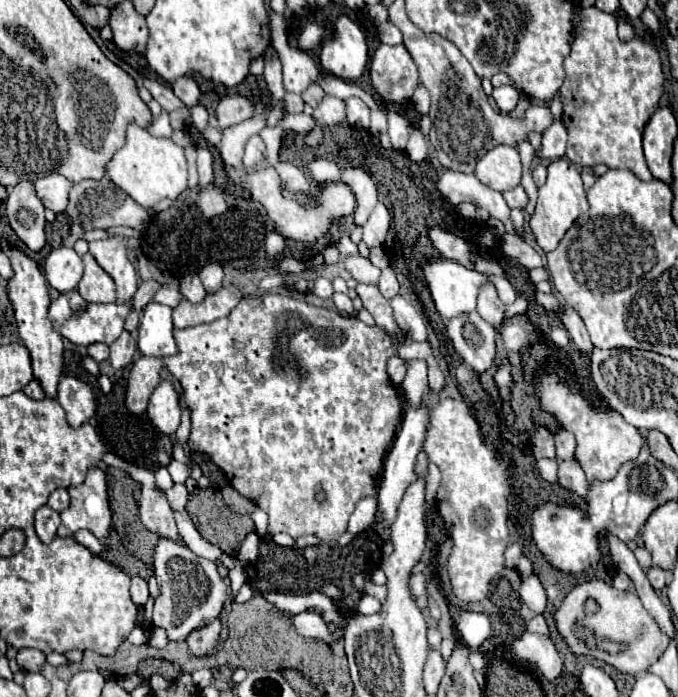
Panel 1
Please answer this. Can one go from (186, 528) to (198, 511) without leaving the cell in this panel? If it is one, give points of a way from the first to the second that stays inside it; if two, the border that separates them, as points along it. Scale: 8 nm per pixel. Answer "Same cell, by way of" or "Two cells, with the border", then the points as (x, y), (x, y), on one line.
Two cells, with the border (184, 512), (192, 520), (199, 534), (207, 542), (220, 548), (224, 554)

